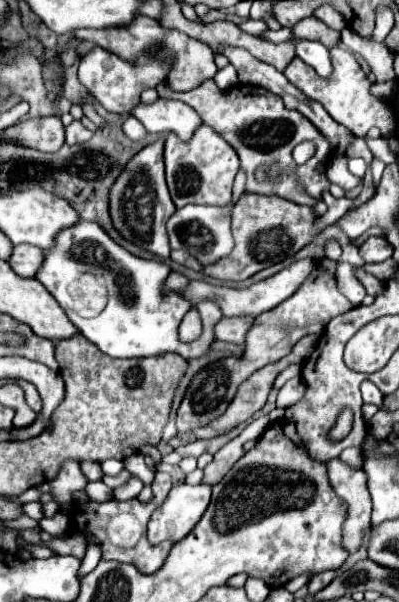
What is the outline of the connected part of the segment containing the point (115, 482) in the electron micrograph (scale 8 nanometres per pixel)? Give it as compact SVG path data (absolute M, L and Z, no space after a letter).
M122 470L118 476L102 476L102 482L106 484L106 486L110 486L110 488L118 488L118 486L122 486L122 484L126 484L126 480L130 478L130 472L128 470Z

